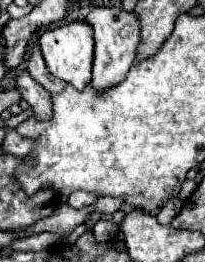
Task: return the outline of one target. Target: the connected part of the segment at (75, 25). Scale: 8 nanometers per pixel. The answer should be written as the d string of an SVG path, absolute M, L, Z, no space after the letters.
M71 21L65 25L57 25L53 29L47 29L39 37L39 45L41 45L41 53L45 57L45 63L47 63L47 69L51 71L51 75L63 79L65 83L69 83L71 87L75 87L79 91L91 83L95 41L91 39L91 27L87 27L87 23Z

